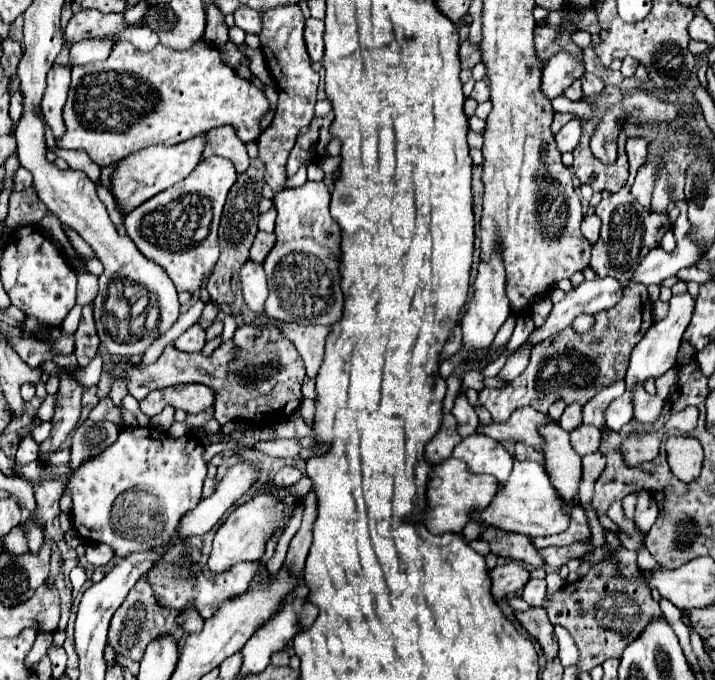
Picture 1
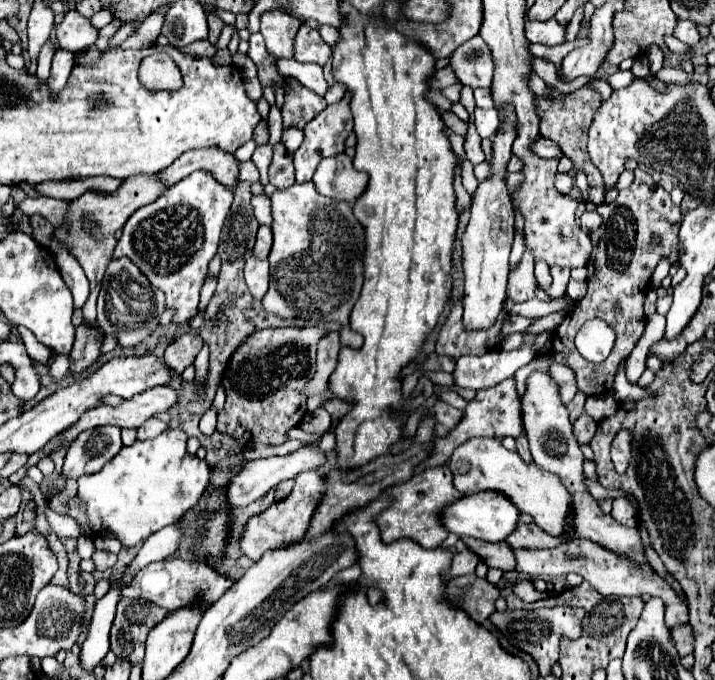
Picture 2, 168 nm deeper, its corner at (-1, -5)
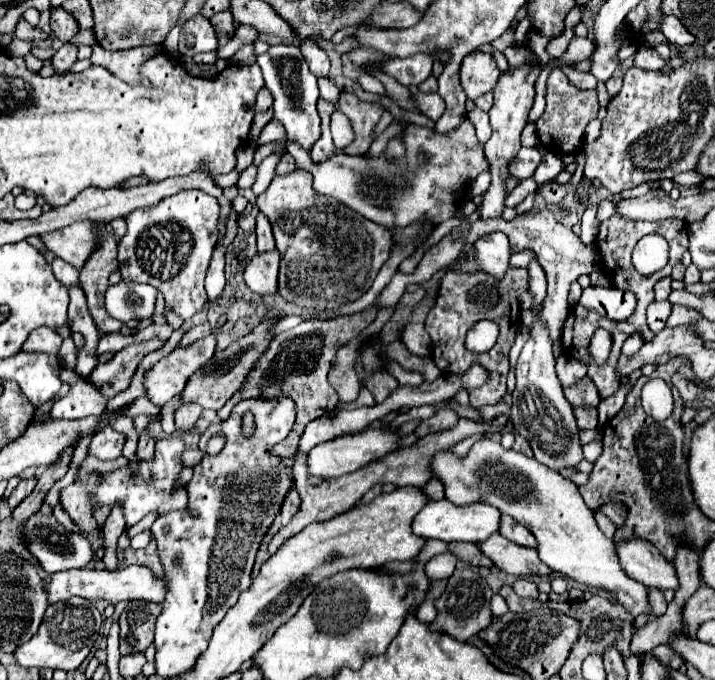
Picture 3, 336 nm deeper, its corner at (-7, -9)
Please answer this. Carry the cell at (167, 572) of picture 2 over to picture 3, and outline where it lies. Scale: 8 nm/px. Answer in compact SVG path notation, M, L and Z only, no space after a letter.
M128 566L122 570L68 570L68 572L56 572L48 580L48 602L68 600L70 596L82 596L86 600L108 600L112 604L118 602L132 602L132 600L150 600L156 604L164 602L166 596L166 580L156 576L146 566Z

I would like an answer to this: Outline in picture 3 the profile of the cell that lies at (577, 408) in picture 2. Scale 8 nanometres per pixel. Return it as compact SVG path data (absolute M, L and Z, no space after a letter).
M584 378L568 388L564 388L564 394L566 394L566 400L576 406L576 404L588 404L588 406L598 406L600 404L600 396L598 396L598 390L596 386L592 384L590 378Z

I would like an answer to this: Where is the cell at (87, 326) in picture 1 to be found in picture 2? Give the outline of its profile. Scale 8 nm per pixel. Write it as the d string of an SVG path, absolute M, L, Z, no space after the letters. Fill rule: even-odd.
M156 174L154 176L132 176L130 180L122 182L122 186L116 192L106 194L106 196L102 196L96 190L88 190L80 198L70 202L64 220L58 224L58 228L54 228L54 238L62 244L62 248L66 248L78 260L86 278L90 280L90 296L82 308L86 320L96 320L96 298L100 292L100 282L102 282L106 266L112 258L112 250L116 246L114 232L126 224L130 214L134 214L138 208L154 202L164 190L166 188L162 188L162 182L158 180ZM86 222L92 224L90 230L86 228Z

